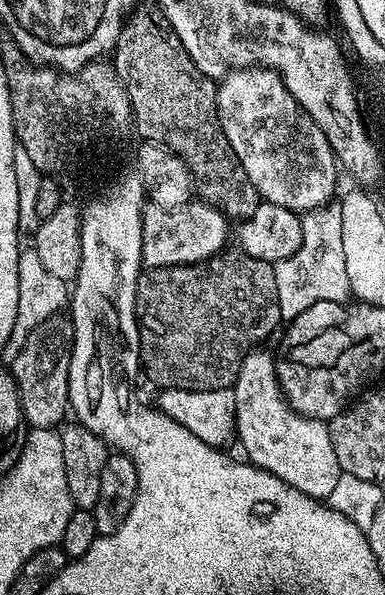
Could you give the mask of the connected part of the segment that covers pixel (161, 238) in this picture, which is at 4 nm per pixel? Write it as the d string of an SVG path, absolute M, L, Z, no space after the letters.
M201 200L185 202L180 208L165 210L149 204L142 207L142 265L193 266L223 253L226 242L226 218L217 206Z

